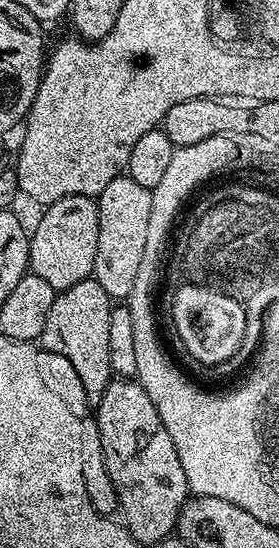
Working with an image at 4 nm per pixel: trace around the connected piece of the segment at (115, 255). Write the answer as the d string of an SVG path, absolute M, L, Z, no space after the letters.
M121 175L106 183L98 204L98 251L94 251L92 277L108 297L128 299L134 291L134 283L138 283L138 267L142 267L142 251L146 251L152 190L142 187L142 183L134 183L132 177Z

